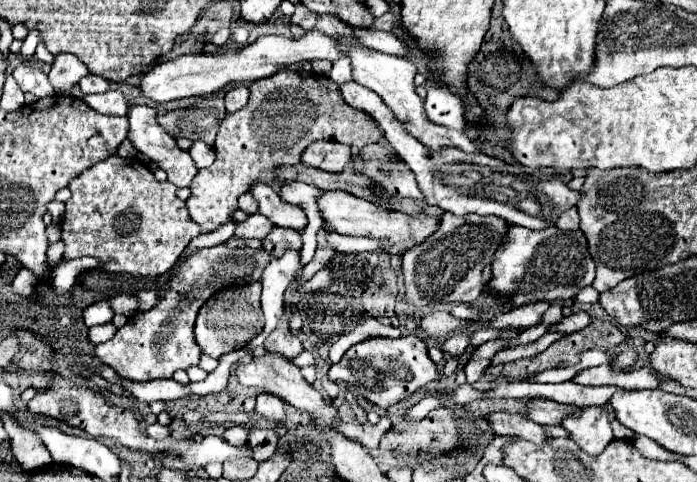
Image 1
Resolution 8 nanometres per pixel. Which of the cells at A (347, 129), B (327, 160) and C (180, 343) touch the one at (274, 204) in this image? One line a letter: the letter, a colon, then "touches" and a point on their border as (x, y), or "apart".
A: touches (259, 181)
B: apart
C: apart

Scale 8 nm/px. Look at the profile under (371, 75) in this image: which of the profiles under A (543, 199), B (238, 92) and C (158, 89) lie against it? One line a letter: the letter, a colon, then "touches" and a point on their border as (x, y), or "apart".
A: touches (404, 125)
B: apart
C: touches (329, 37)

